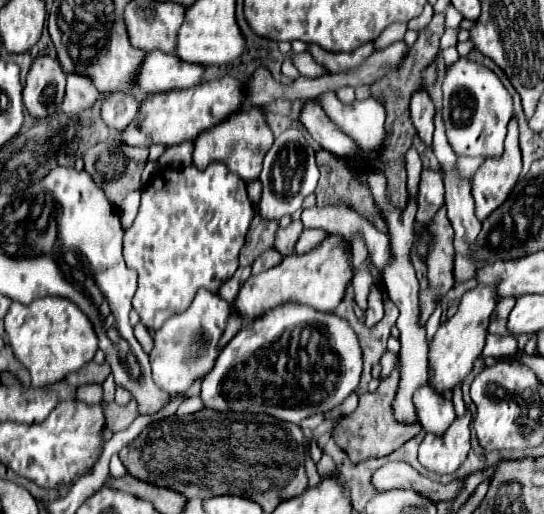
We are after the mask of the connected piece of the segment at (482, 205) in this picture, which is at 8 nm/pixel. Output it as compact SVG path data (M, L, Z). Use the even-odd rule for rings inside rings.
M512 117L510 119L510 125L508 125L508 135L506 135L506 143L504 143L504 153L500 155L500 157L488 157L488 159L484 159L484 163L480 165L480 169L474 173L474 177L472 177L472 193L474 193L474 205L476 205L476 217L480 219L480 221L484 221L498 205L502 205L504 201L506 201L506 197L510 195L508 193L508 189L512 189L514 185L516 185L516 181L518 179L514 179L512 175L512 169L518 169L518 175L520 175L520 169L522 169L522 153L520 153L520 145L518 145L518 119L516 117Z

